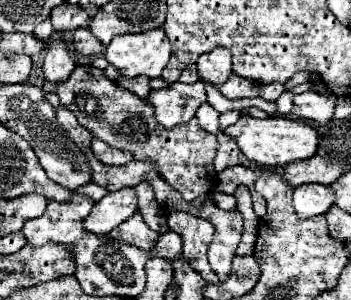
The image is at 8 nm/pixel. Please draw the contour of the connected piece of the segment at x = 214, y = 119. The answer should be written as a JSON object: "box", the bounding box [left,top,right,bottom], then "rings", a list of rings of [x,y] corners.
{"box":[195,104,220,134],"rings":[[[210,104],[200,106],[195,116],[204,130],[212,132],[212,134],[216,134],[216,132],[218,132],[218,116],[220,116],[220,114],[218,114]]]}

